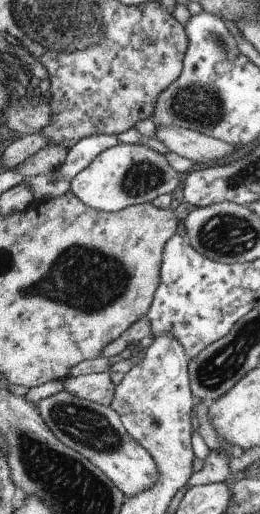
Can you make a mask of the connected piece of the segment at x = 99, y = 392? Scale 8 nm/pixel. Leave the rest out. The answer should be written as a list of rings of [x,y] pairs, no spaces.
[[[98,372],[76,377],[67,376],[62,389],[75,397],[108,406],[111,403],[114,385],[109,380],[108,372]]]

